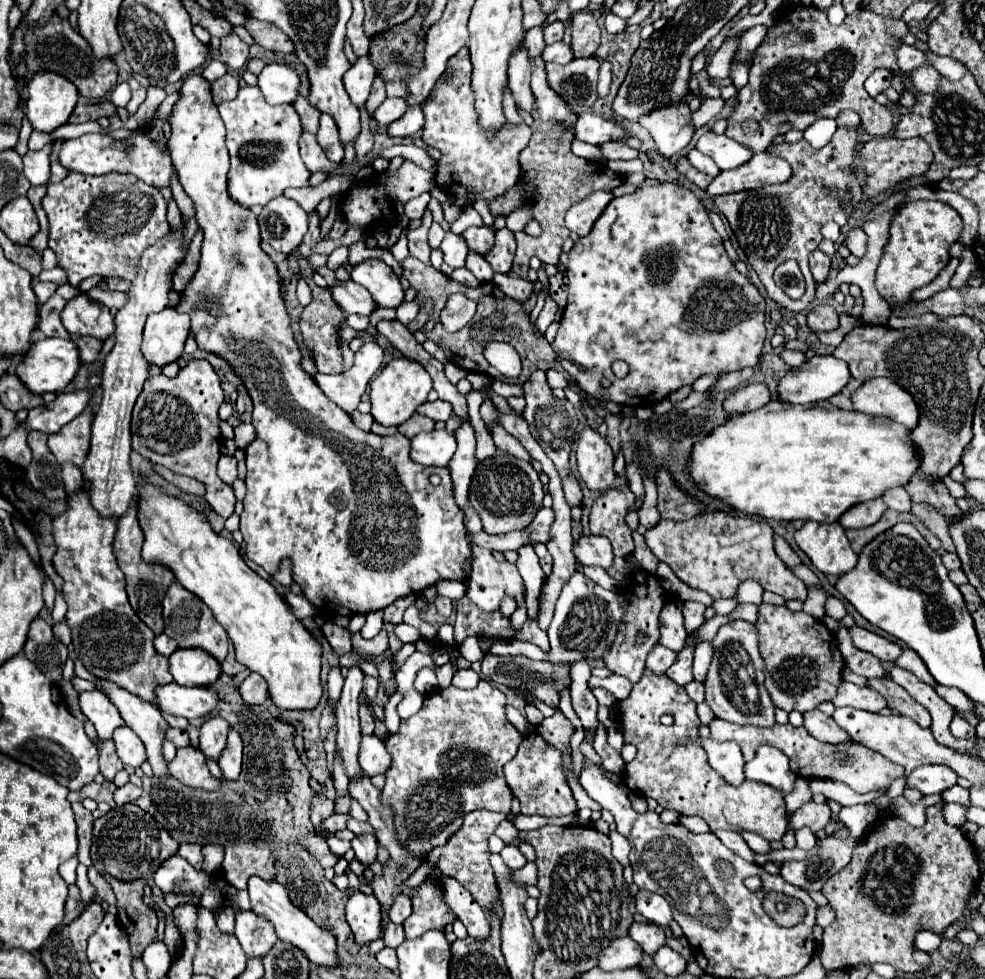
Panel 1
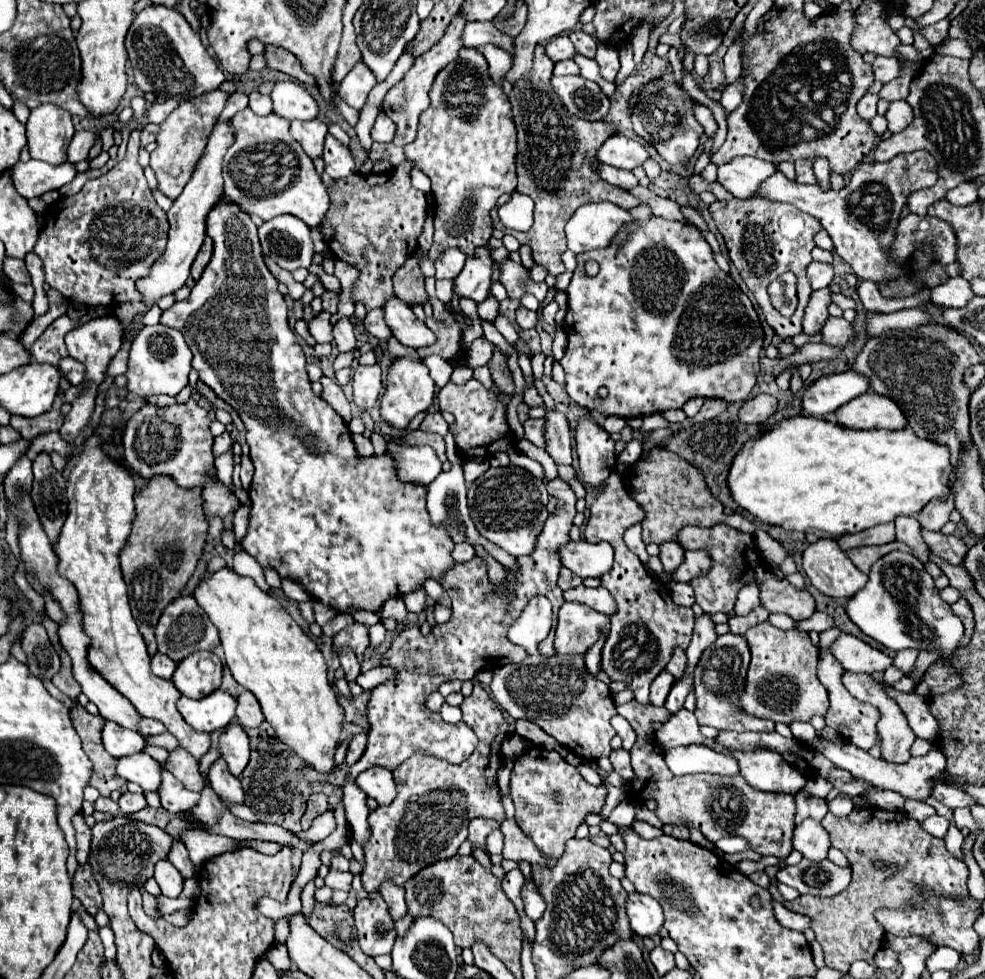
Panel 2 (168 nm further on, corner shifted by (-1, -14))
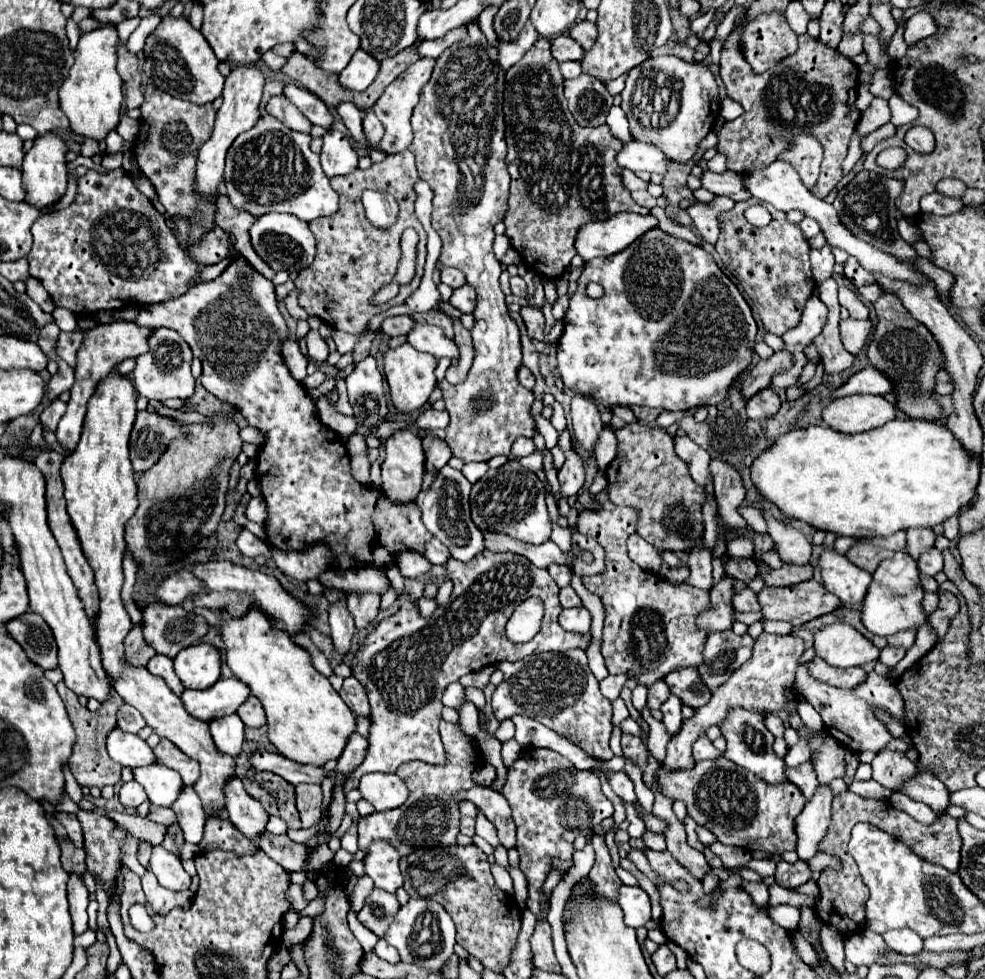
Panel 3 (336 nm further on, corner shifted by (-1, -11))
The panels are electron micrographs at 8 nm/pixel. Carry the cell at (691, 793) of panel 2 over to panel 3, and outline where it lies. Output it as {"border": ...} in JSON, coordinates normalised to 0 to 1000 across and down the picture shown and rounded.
{"border":[[[729,772],[729,776],[707,778],[701,787],[670,789],[670,805],[678,815],[696,819],[698,831],[717,844],[729,860],[755,866],[794,872],[808,868],[806,838],[816,825],[816,813],[800,797],[794,801],[778,801],[774,795],[749,784],[749,780]]]}

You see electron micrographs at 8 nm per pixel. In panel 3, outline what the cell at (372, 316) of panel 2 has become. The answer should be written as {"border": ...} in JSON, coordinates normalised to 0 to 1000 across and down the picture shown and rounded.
{"border":[[[400,323],[388,329],[388,339],[394,343],[406,343],[406,341],[414,341],[416,335],[420,335],[420,327],[416,323]]]}

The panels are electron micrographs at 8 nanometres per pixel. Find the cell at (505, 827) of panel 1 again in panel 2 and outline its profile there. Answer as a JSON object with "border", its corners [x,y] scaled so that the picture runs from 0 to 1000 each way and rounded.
{"border":[[[510,849],[497,851],[493,863],[495,863],[495,869],[497,869],[499,873],[508,873],[508,871],[510,871],[510,865],[512,865],[512,853],[510,853]]]}

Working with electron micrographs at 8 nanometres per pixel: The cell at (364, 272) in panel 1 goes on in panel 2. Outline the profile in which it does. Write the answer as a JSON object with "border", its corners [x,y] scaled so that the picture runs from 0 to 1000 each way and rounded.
{"border":[[[404,303],[396,305],[396,309],[390,309],[388,318],[390,318],[390,326],[392,326],[398,342],[406,350],[412,350],[414,354],[424,356],[424,354],[439,352],[443,348],[441,340],[428,328],[422,326],[416,312],[406,307]]]}

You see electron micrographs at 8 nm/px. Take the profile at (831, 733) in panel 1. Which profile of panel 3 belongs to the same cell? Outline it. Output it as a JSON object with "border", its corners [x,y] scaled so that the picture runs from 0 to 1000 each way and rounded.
{"border":[[[932,787],[932,793],[924,797],[924,801],[918,803],[920,813],[924,813],[930,819],[942,821],[950,831],[956,831],[964,823],[964,809],[958,805],[950,793],[946,793],[940,787]]]}

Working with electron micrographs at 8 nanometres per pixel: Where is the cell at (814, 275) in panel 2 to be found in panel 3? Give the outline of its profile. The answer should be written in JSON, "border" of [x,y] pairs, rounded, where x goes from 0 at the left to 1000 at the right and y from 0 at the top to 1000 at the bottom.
{"border":[[[835,251],[830,255],[822,255],[822,270],[824,270],[824,280],[828,288],[835,288],[845,282],[847,274],[847,261],[843,251]]]}

